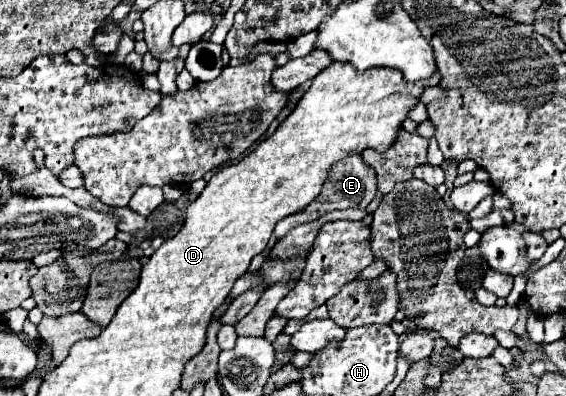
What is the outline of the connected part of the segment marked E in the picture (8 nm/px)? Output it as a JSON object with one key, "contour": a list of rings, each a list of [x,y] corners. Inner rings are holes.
{"contour":[[[351,153],[349,157],[337,161],[335,165],[331,165],[329,169],[329,177],[327,181],[323,183],[323,189],[319,193],[319,197],[315,201],[311,201],[311,205],[307,205],[307,209],[295,213],[295,215],[289,215],[285,219],[281,219],[275,227],[275,235],[277,239],[281,239],[289,229],[293,229],[295,225],[301,225],[301,223],[307,223],[307,221],[315,221],[319,219],[323,213],[327,211],[333,211],[333,209],[347,209],[347,207],[357,207],[357,209],[365,209],[373,197],[375,197],[375,191],[377,191],[377,179],[375,179],[375,171],[363,161],[361,153]]]}

